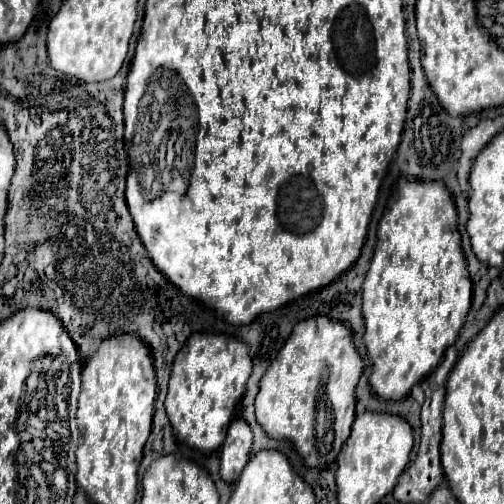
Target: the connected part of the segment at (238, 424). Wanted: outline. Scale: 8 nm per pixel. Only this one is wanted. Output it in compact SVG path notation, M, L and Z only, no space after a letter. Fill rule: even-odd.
M234 419L220 453L220 477L226 483L236 483L246 467L252 451L252 429L244 419Z

